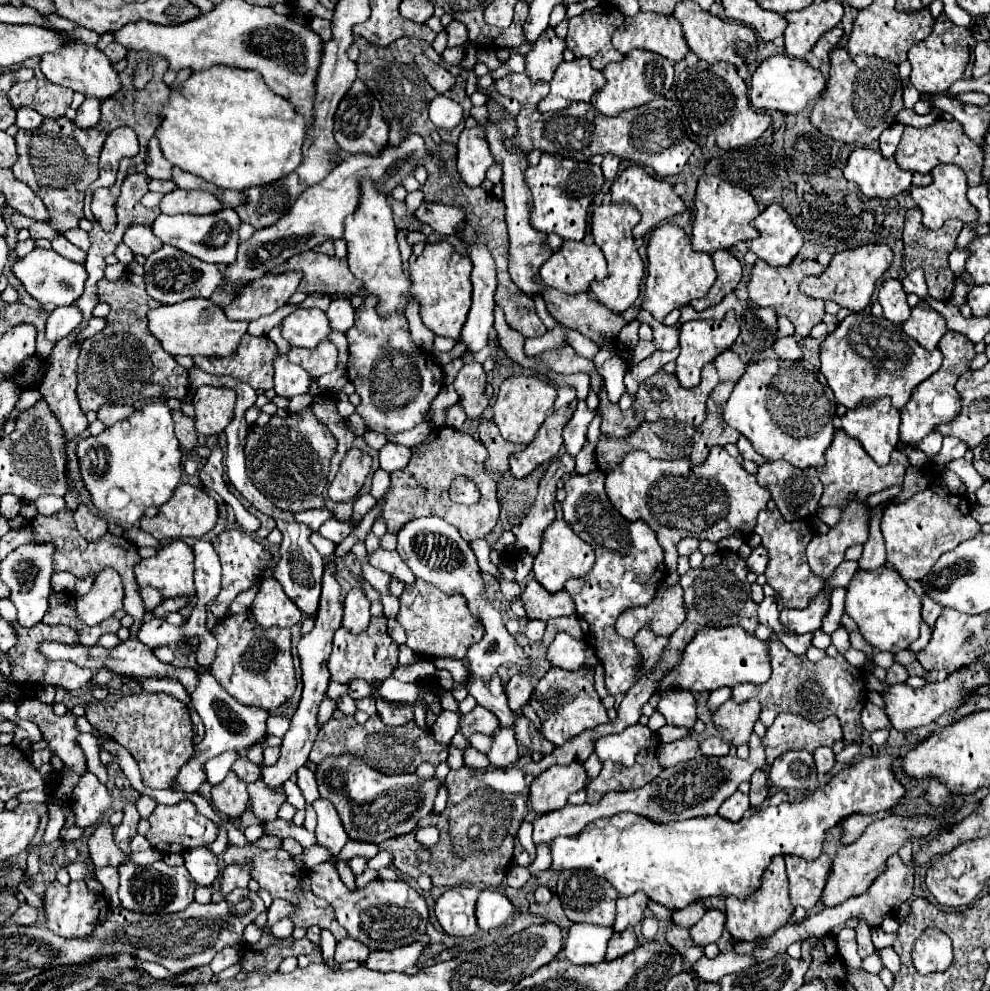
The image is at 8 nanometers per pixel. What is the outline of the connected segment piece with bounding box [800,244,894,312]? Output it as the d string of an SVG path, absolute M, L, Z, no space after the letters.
M868 244L854 250L844 250L836 254L830 262L830 266L820 276L808 276L800 282L800 290L812 298L822 300L834 300L842 308L850 308L854 312L864 310L870 306L876 282L882 278L882 274L888 270L890 262L894 260L894 254L884 244Z

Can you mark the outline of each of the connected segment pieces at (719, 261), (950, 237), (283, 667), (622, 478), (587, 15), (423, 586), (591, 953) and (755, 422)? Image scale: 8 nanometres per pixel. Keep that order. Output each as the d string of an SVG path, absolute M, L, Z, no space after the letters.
M728 250L714 252L712 260L714 260L714 268L716 268L718 278L704 298L700 298L696 302L690 302L690 306L696 312L702 312L702 310L706 310L714 304L720 304L726 294L734 292L734 288L738 286L738 282L742 278L742 262L736 256L732 256Z
M910 208L906 212L906 222L904 222L904 272L910 274L916 268L924 270L928 292L936 300L950 300L952 296L952 286L954 286L954 274L948 268L948 254L956 246L956 238L962 230L960 220L948 220L940 230L928 230L922 224L922 212L920 208Z
M234 614L224 620L220 620L214 628L214 638L218 640L218 650L216 658L210 666L214 678L220 682L228 694L232 694L240 704L246 706L260 706L264 710L274 710L280 704L284 704L296 690L296 674L294 674L294 664L292 664L292 652L290 652L290 628L268 628L264 630L262 626L256 624L252 614Z
M720 446L712 448L700 466L686 458L654 460L642 450L628 452L606 476L606 494L626 520L642 518L656 532L668 572L677 569L676 544L682 538L718 542L720 538L736 536L746 540L754 532L758 512L764 510L772 498L772 494L756 482L756 476L748 474L742 464Z
M612 4L594 6L580 16L570 18L566 36L568 48L576 58L590 58L596 70L604 70L610 62L622 62L624 54L616 52L610 38L618 26L624 24L624 14Z
M416 580L416 584L406 586L400 598L400 612L396 620L406 630L408 646L416 652L416 656L434 660L434 658L466 658L468 646L478 642L484 636L484 626L470 614L468 604L462 596L446 596L432 584L424 580Z
M570 924L564 942L564 954L572 964L600 964L606 960L606 948L612 928L592 924Z
M758 360L746 366L740 380L734 384L734 390L724 406L724 422L732 428L736 428L742 436L746 436L754 450L768 458L768 460L786 460L792 466L808 468L808 466L822 466L824 464L824 452L832 442L834 426L832 418L836 416L836 400L826 384L824 374L816 366L812 366L808 360L800 362L784 362L784 360Z

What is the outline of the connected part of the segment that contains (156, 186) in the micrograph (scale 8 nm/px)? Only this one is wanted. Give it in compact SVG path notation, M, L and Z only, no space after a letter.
M150 180L148 186L152 192L162 192L162 194L176 190L176 184L172 180Z

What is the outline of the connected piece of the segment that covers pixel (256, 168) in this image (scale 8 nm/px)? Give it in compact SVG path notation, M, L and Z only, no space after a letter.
M214 66L212 70L194 72L188 82L184 82L182 92L172 92L170 102L162 110L160 124L160 148L164 158L174 166L202 176L206 182L216 184L224 190L246 190L252 186L266 186L284 176L288 176L296 166L300 166L302 144L304 144L306 122L304 116L296 112L292 102L280 98L254 70L224 68Z

